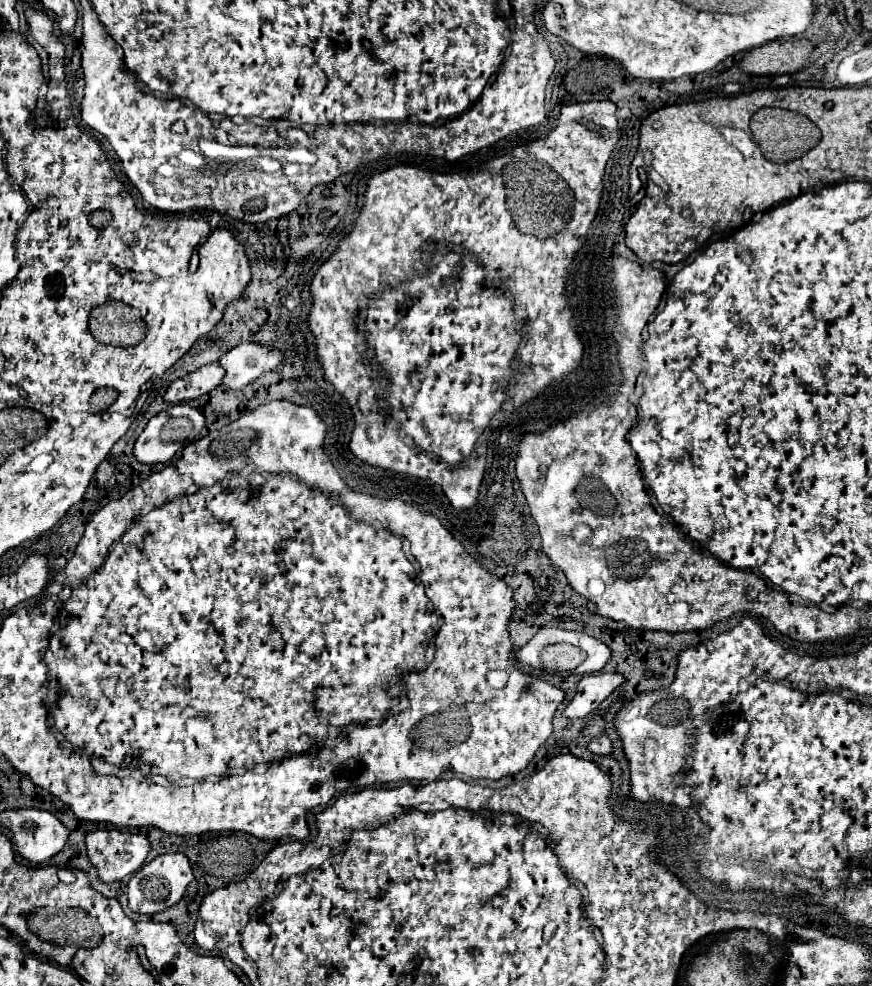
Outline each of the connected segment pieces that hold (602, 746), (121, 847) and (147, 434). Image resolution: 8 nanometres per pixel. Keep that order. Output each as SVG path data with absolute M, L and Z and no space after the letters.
M602 734L598 738L592 738L588 750L594 752L594 754L610 754L614 750L614 744L612 744L612 740L606 734Z
M96 830L86 834L86 848L90 862L98 868L100 880L116 882L144 864L150 852L150 842L142 834Z
M172 404L170 408L162 410L148 422L148 426L144 428L144 432L138 436L138 440L134 444L134 456L142 464L160 464L160 462L164 464L164 462L172 460L172 456L180 448L184 448L188 442L198 440L198 436L204 428L206 428L206 418L200 410L196 410L188 404Z

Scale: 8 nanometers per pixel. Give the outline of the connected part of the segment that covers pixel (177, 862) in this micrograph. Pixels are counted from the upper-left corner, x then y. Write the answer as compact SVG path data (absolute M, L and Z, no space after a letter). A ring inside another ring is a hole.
M162 854L152 862L144 864L128 884L128 902L130 908L138 914L154 914L174 906L186 892L186 886L194 880L190 862L184 854Z

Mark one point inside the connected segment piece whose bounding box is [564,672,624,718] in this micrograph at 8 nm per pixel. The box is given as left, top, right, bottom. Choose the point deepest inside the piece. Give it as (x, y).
(592, 689)

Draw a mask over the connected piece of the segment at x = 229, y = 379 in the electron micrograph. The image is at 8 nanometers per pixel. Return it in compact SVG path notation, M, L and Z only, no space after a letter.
M244 342L226 352L220 358L220 364L226 370L224 386L240 390L264 372L274 370L284 360L284 354L274 346L262 346L256 342Z

